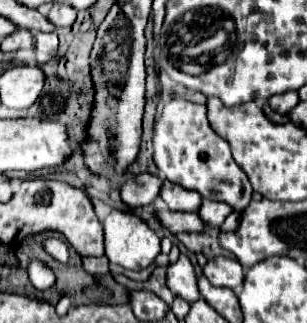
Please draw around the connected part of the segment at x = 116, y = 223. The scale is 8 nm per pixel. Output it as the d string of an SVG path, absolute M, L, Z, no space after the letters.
M113 208L103 220L105 226L105 254L109 262L127 270L147 268L161 252L159 236L145 220L129 210Z

